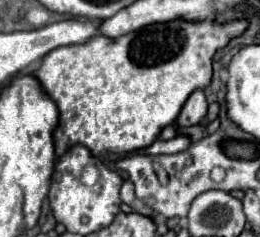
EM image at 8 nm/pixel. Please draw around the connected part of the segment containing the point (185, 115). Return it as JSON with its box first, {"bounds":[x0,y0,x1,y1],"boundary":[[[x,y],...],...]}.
{"bounds":[177,91,207,127],"boundary":[[[193,91],[191,97],[187,99],[187,103],[183,105],[179,117],[177,117],[177,127],[193,127],[193,125],[199,125],[205,115],[207,115],[207,99],[205,99],[205,93],[203,91]]]}

